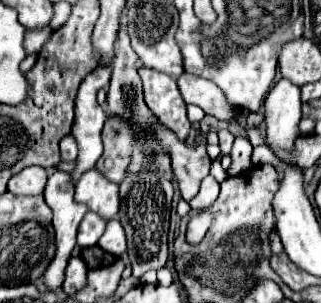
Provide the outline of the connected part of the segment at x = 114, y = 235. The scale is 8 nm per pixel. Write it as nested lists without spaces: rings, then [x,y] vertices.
[[[110,220],[106,226],[106,232],[102,234],[98,246],[114,256],[120,256],[122,252],[126,252],[126,236],[122,230],[122,224],[118,220]]]

